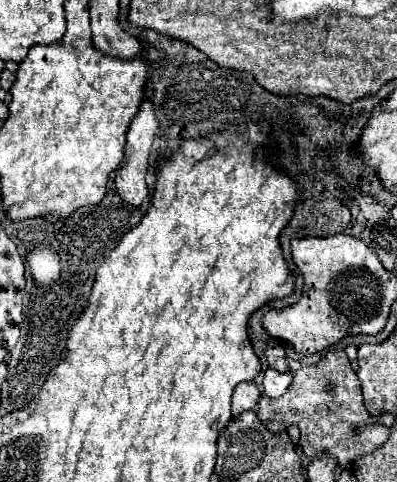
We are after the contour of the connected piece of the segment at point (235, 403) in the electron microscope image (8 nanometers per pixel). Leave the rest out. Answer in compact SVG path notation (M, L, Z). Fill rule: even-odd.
M244 382L236 386L232 394L232 416L244 410L256 410L258 398L260 398L260 388L254 382Z

